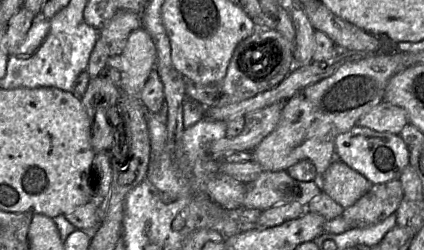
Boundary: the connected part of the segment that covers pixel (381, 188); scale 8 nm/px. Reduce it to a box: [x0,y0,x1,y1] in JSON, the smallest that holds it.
[341,179,403,228]

